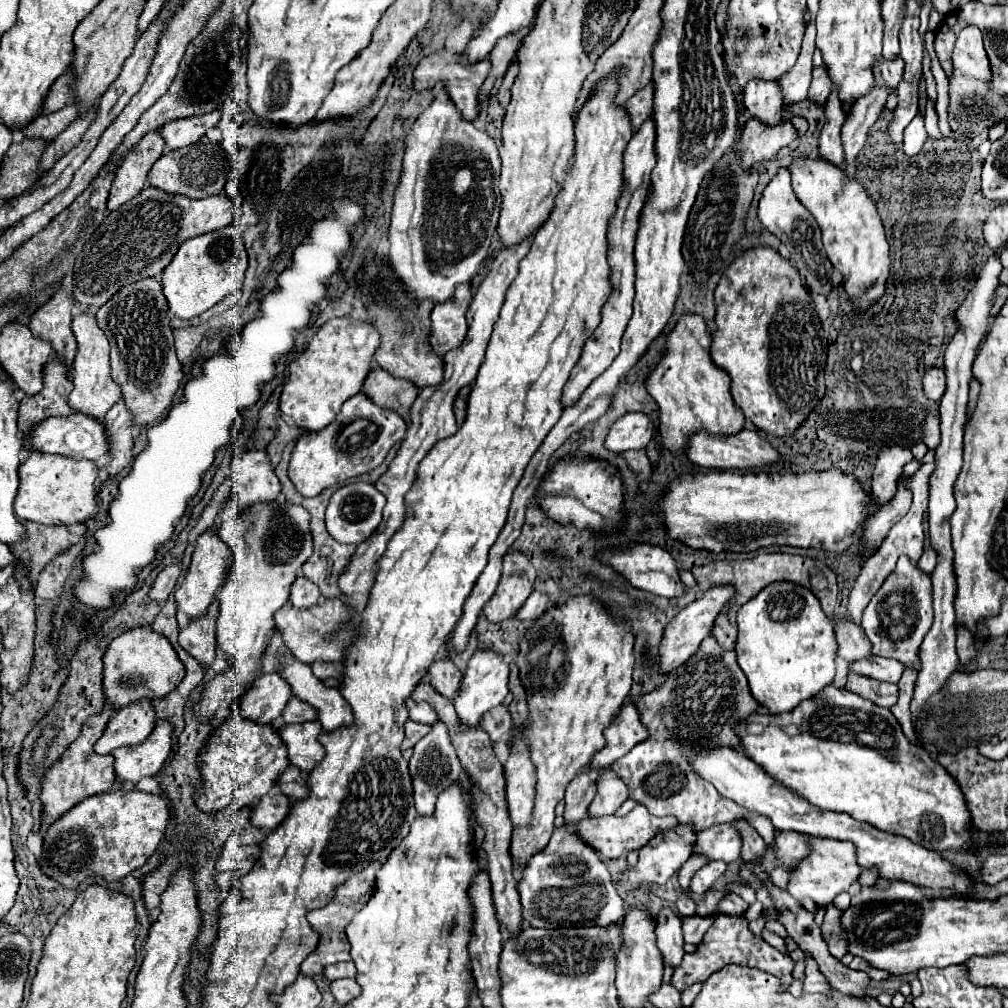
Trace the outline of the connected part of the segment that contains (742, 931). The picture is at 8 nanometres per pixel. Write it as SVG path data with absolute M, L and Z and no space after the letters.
M708 890L706 896L696 904L696 914L698 916L712 916L714 924L704 934L704 940L698 944L696 952L684 954L680 966L674 970L674 976L672 976L674 982L672 984L674 984L674 988L678 992L686 990L688 986L692 986L696 982L706 982L706 978L710 974L714 974L716 970L720 970L726 964L746 964L750 968L764 968L770 974L778 974L776 968L786 968L786 964L794 964L790 960L790 956L778 952L776 948L766 944L760 936L754 936L750 932L750 928L748 928L748 920L746 918L718 912L720 900L722 900L722 894L718 890Z

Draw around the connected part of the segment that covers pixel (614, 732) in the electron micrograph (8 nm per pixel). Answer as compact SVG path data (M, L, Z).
M624 704L616 722L606 730L606 746L594 754L588 768L612 766L620 756L628 754L636 744L648 738L648 728L640 722L640 716L632 704Z

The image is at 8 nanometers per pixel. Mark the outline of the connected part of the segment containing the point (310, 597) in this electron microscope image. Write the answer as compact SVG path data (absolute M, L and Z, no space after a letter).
M298 576L292 584L290 590L290 602L296 608L310 608L312 604L316 604L320 600L320 590L314 582L310 582L304 576Z

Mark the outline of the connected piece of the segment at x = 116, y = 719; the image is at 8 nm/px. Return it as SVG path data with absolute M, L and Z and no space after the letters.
M150 700L128 704L124 708L118 708L102 738L96 742L94 750L96 754L110 754L120 746L136 746L142 744L156 724L156 712Z

